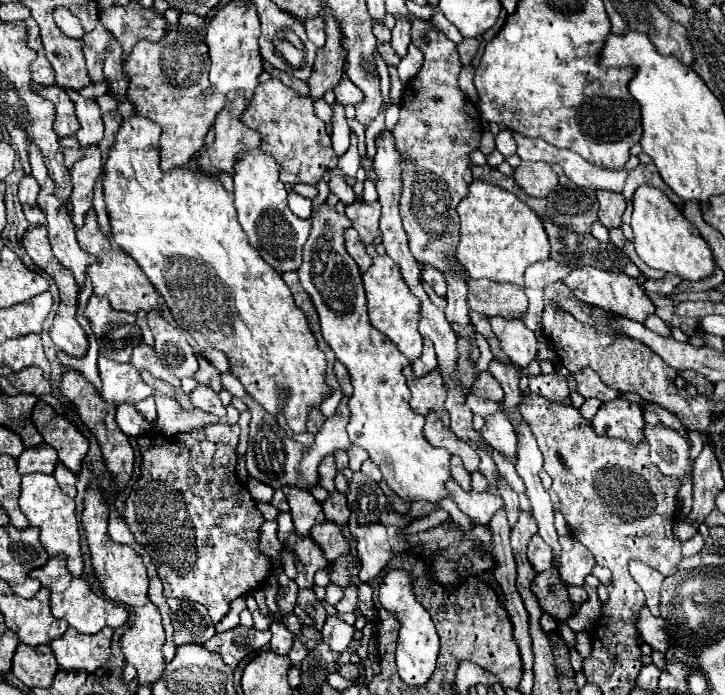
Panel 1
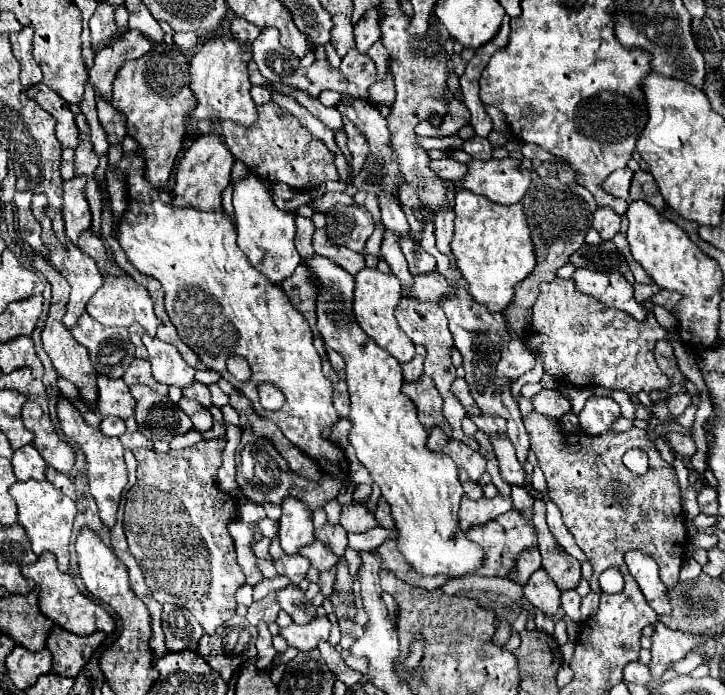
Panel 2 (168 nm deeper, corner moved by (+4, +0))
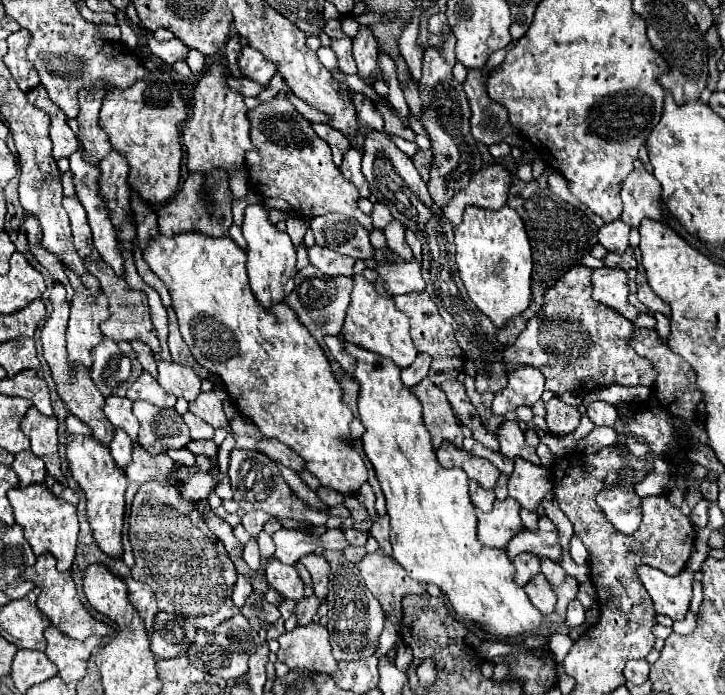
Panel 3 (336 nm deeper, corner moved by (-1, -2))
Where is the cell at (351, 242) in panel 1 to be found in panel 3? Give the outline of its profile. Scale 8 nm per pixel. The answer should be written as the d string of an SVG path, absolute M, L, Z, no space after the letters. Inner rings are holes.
M314 244L308 250L308 258L310 258L310 264L316 266L328 278L334 278L334 276L352 276L354 260L346 258L342 254L334 254L334 250L326 250L326 248Z

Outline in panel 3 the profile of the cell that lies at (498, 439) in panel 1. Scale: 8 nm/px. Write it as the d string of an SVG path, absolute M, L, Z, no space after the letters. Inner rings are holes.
M522 458L514 460L514 472L508 480L508 494L520 502L522 508L536 512L550 486L550 468L530 464Z

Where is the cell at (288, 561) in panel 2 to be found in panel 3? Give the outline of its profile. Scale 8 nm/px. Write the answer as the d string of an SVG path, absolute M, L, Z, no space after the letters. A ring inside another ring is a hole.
M270 558L270 562L268 562L266 580L268 580L270 588L278 590L284 598L298 600L298 598L304 596L304 594L302 594L304 582L300 580L296 568L294 568L294 566L286 566L286 564L278 562L276 558Z

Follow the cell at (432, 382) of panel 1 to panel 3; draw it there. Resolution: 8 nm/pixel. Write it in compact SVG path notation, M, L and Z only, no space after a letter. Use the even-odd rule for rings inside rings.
M424 378L418 386L412 388L414 396L422 402L424 408L424 424L432 436L432 448L438 450L442 442L452 442L462 448L462 428L454 418L454 410L450 410L450 402L438 386L434 386L428 378Z

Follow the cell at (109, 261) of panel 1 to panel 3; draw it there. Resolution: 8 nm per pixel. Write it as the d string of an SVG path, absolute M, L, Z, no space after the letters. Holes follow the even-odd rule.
M84 262L84 266L88 266L88 272L92 276L96 276L100 280L100 288L102 292L108 296L108 308L110 308L110 318L106 322L102 322L100 330L106 338L112 338L114 342L132 342L132 340L142 340L144 344L148 344L152 348L152 352L160 352L160 344L156 338L156 330L150 322L150 310L146 304L146 294L140 290L132 290L128 288L128 284L118 278L104 262Z

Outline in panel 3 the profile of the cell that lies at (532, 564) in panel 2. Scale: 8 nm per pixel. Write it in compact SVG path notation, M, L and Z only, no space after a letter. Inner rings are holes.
M518 554L514 558L514 566L516 566L514 580L518 582L518 586L524 586L528 582L528 578L532 578L534 574L540 572L540 558L534 554Z

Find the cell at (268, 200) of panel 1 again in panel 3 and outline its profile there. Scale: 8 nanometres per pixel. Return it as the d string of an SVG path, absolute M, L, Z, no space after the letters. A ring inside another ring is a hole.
M250 204L244 212L242 232L248 242L248 278L252 294L258 298L258 304L268 310L270 306L282 302L294 290L296 278L296 250L286 232L278 232L274 224L266 218L268 208L264 204Z

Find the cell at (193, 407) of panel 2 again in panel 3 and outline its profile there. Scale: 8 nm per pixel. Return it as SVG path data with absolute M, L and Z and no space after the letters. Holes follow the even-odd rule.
M192 412L182 416L186 426L190 428L190 440L212 440L214 438L214 428L210 424L206 424L202 418L194 416Z

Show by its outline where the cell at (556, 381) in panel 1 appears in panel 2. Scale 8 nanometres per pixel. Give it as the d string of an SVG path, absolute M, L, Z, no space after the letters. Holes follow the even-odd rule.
M543 388L539 394L535 394L531 398L533 408L545 416L553 416L553 418L561 418L563 414L567 414L571 410L571 404L565 396L561 396L557 390L547 390Z

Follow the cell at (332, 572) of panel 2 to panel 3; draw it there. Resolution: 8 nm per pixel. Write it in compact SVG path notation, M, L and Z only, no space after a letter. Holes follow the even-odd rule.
M302 598L296 602L296 608L294 608L294 614L296 614L296 626L306 626L312 622L316 610L320 606L320 600L318 598Z

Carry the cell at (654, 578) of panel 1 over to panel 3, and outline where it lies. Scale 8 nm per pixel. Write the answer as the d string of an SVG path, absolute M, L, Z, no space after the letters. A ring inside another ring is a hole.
M640 566L638 574L652 596L656 612L670 616L672 620L684 620L692 596L694 574L684 568L678 576L668 576L650 566Z

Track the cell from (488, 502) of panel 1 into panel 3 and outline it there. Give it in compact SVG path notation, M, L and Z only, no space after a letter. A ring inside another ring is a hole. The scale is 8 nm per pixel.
M514 498L496 500L490 512L476 510L478 538L490 548L506 548L508 542L524 528L520 520L520 506Z

